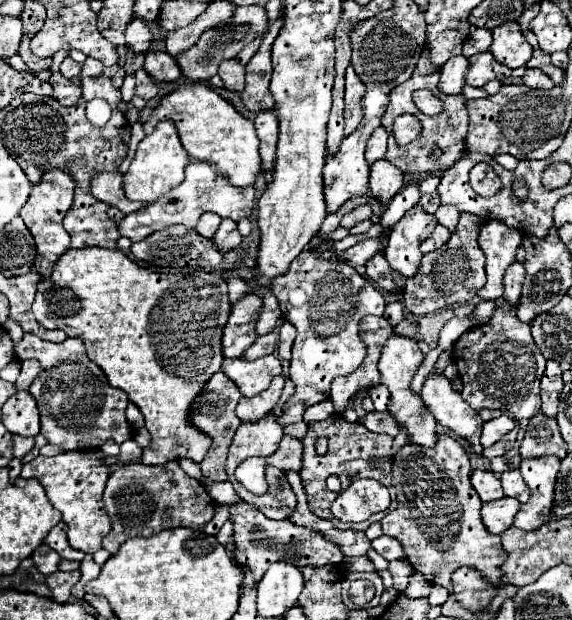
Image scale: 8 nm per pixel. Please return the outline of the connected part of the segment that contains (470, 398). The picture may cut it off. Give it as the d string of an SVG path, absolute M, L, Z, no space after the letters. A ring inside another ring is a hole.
M502 302L492 320L484 326L474 326L464 332L452 350L452 360L458 366L458 374L464 382L462 398L476 410L498 408L516 418L520 428L520 440L530 420L540 410L540 378L546 368L546 358L532 340L530 326L518 320L516 306Z

